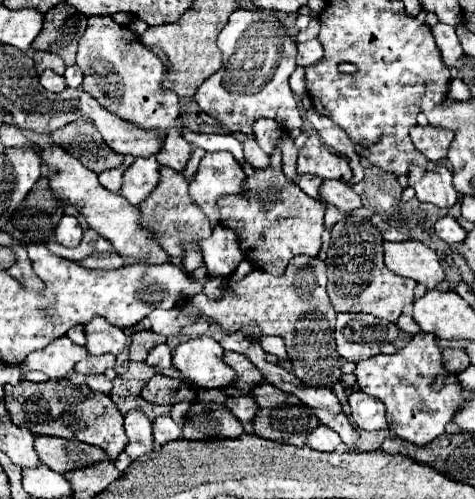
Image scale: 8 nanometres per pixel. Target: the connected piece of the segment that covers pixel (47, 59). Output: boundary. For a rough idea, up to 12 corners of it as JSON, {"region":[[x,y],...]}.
{"region":[[36,51],[36,71],[46,69],[64,75],[64,61],[48,51]]}

